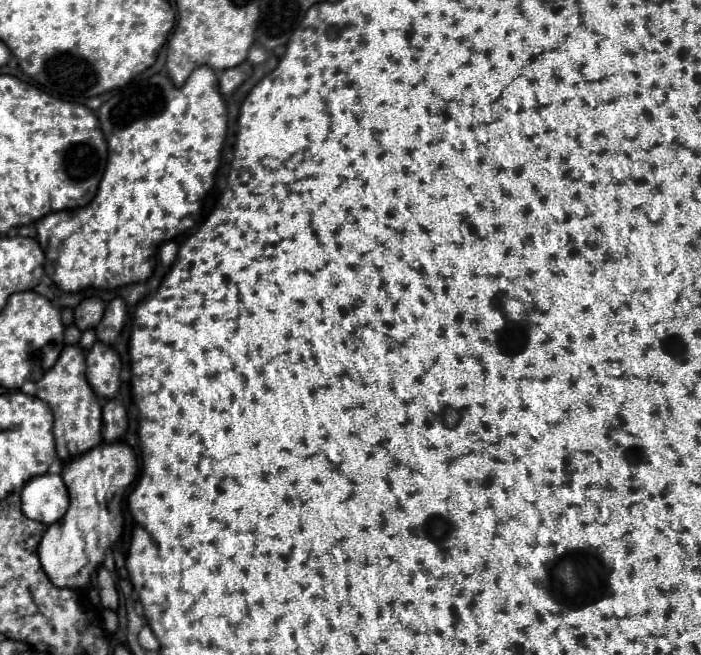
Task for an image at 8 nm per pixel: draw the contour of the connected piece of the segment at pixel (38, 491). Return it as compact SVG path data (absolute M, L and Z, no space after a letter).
M45 473L31 477L21 489L21 509L29 519L51 525L65 515L67 507L69 495L61 475Z

